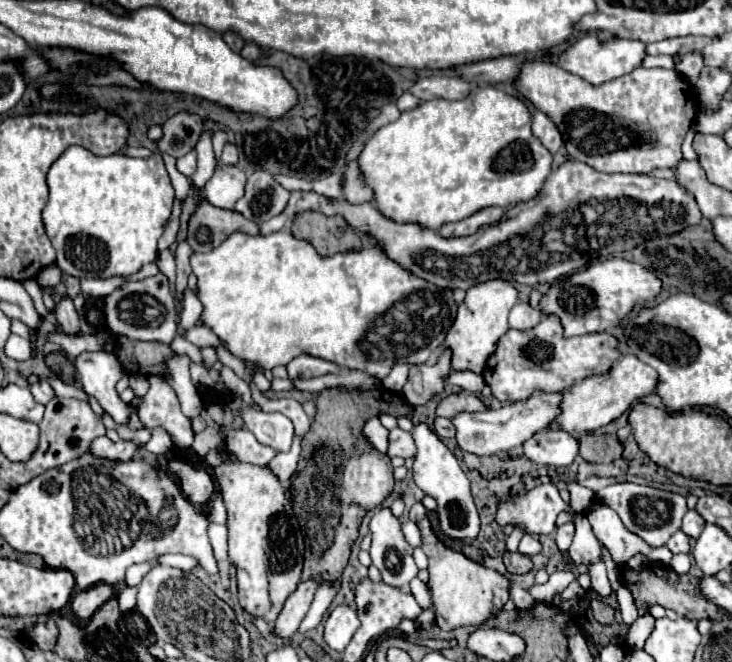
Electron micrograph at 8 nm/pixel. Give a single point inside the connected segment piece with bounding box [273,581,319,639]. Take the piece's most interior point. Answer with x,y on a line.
296,607

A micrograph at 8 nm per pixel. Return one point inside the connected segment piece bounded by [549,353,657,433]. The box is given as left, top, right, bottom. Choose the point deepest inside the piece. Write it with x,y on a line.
596,401

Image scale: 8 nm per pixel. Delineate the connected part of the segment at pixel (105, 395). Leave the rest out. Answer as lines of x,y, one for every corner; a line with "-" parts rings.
105,351
83,353
75,359
75,367
85,393
93,395
117,425
127,425
131,409
115,391
115,383
123,377
123,367
117,357

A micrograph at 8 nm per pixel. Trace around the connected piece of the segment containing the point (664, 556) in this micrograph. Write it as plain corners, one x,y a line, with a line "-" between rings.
601,503
597,507
591,507
587,519
593,527
595,537
609,551
617,567
625,565
637,553
643,553
651,563
661,563
661,565
667,565
673,557
667,547
659,547
659,549
651,547
641,537
627,531
621,519
617,517
617,513

